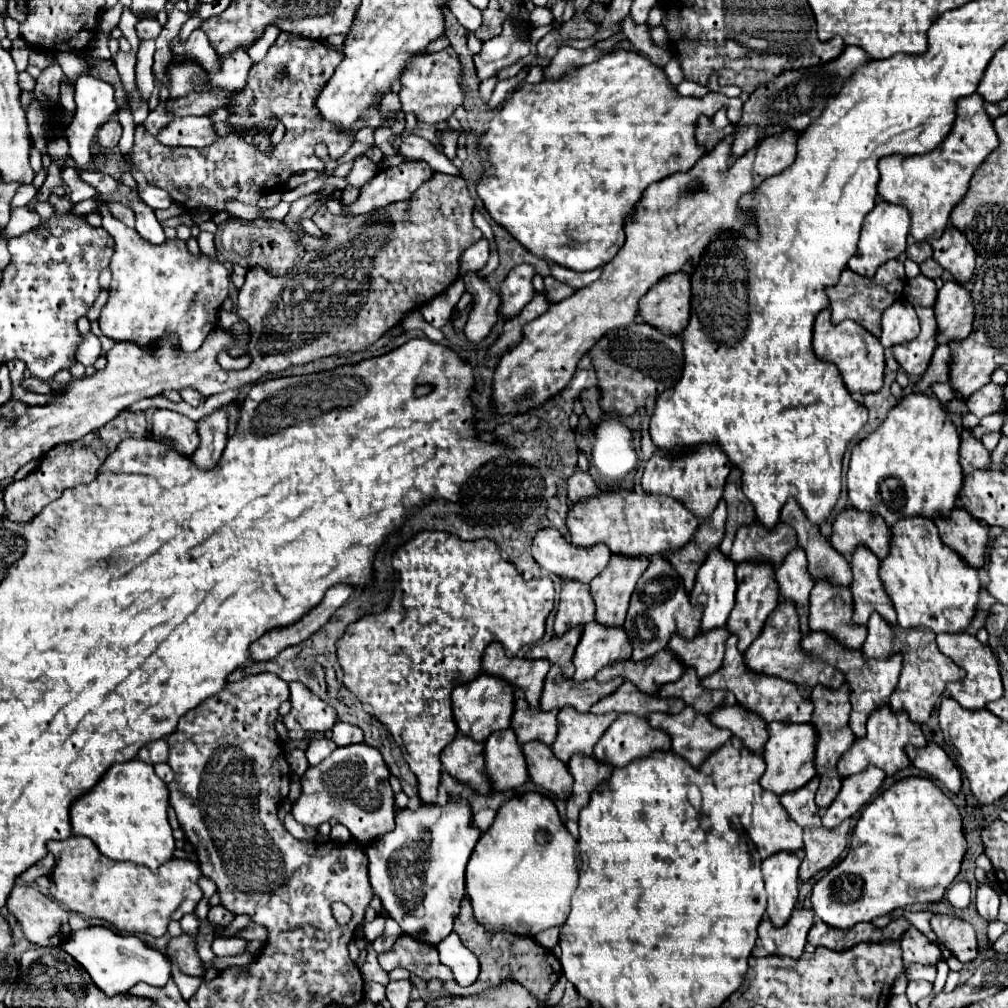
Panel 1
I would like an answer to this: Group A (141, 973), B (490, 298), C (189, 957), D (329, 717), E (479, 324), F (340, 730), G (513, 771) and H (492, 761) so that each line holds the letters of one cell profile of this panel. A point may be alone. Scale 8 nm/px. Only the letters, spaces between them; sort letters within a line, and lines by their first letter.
A
B E
C
D
F
G H

